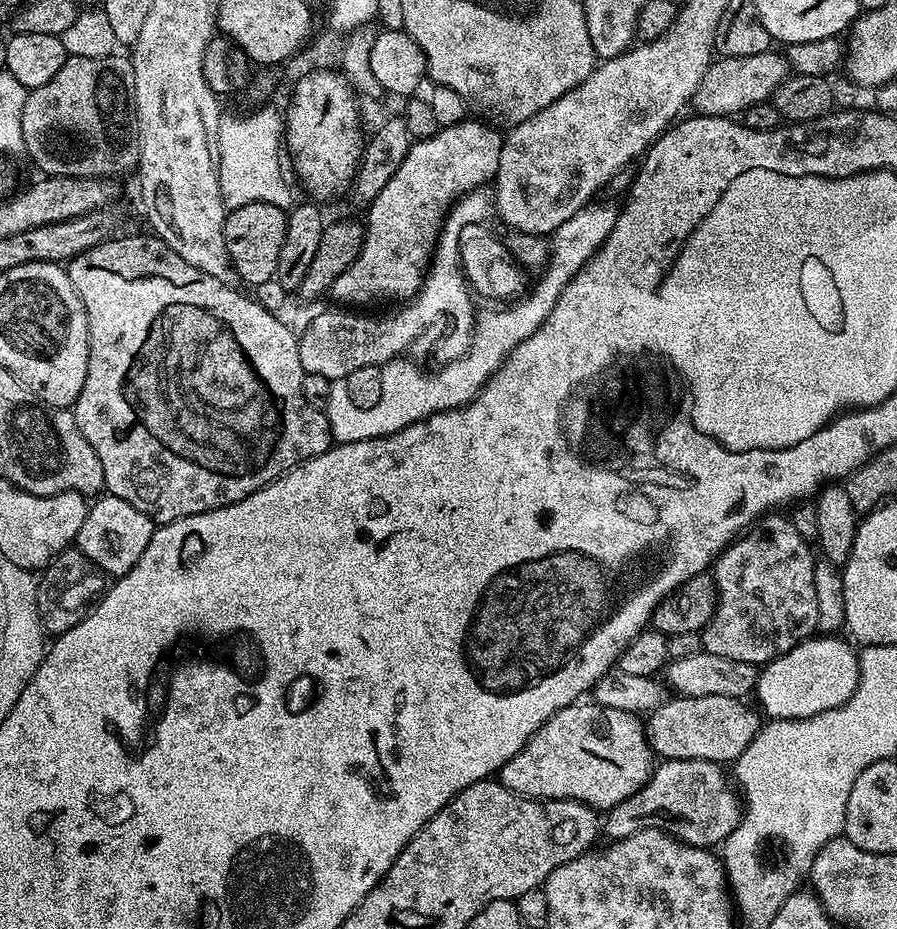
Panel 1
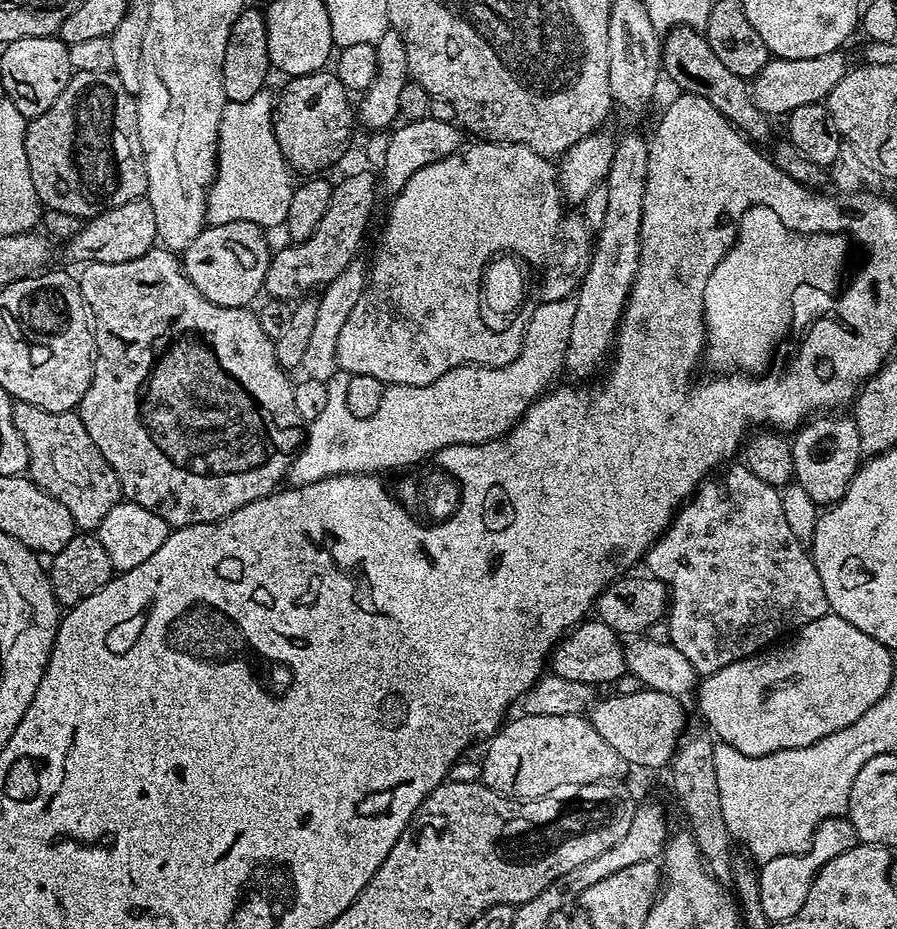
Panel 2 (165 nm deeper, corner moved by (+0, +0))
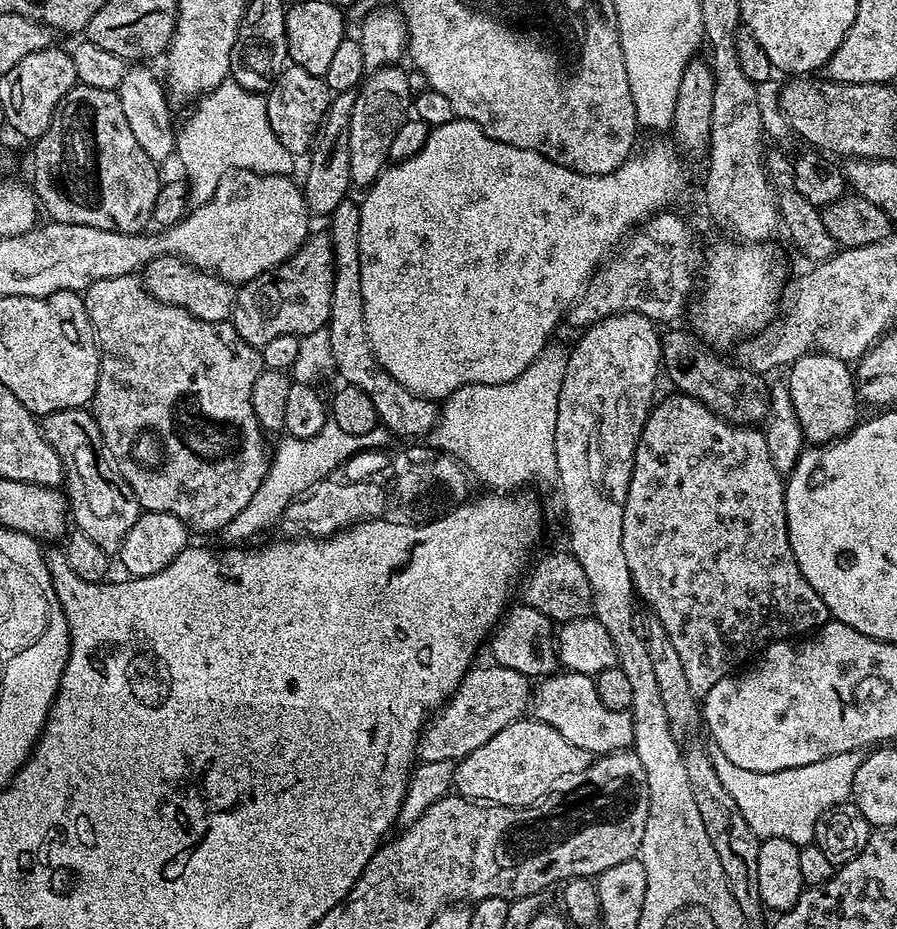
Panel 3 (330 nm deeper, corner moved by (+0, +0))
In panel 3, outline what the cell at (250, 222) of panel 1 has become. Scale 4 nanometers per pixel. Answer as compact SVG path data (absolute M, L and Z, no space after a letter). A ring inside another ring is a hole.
M159 256L142 269L144 289L158 302L186 309L199 320L219 324L227 321L236 301L236 288L215 274L201 272L193 264L186 264L179 256Z

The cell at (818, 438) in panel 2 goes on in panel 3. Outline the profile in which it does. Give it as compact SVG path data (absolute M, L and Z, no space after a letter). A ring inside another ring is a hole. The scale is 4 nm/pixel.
M807 352L799 356L787 372L790 402L794 402L794 414L798 414L805 441L813 445L827 444L848 435L856 427L858 393L853 369L845 361L834 358L829 352Z

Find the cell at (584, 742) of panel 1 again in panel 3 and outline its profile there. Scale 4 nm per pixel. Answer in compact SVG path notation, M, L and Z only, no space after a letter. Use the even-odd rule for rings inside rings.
M521 718L506 726L506 730L498 730L498 734L490 738L490 742L482 742L478 750L459 761L455 765L452 783L455 791L466 800L501 804L507 808L526 808L541 803L553 791L551 788L555 786L556 780L564 780L567 776L583 777L593 759L593 753L566 742L566 738L562 738L562 734L554 730L554 726L546 726L535 718Z

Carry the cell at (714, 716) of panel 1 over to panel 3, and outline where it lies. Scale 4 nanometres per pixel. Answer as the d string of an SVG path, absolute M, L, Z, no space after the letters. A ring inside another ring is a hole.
M560 670L551 676L543 677L537 684L540 685L537 688L535 685L530 696L531 715L546 726L554 726L554 730L558 730L558 734L562 734L566 742L596 756L632 748L634 726L631 711L607 709L598 696L593 677Z

